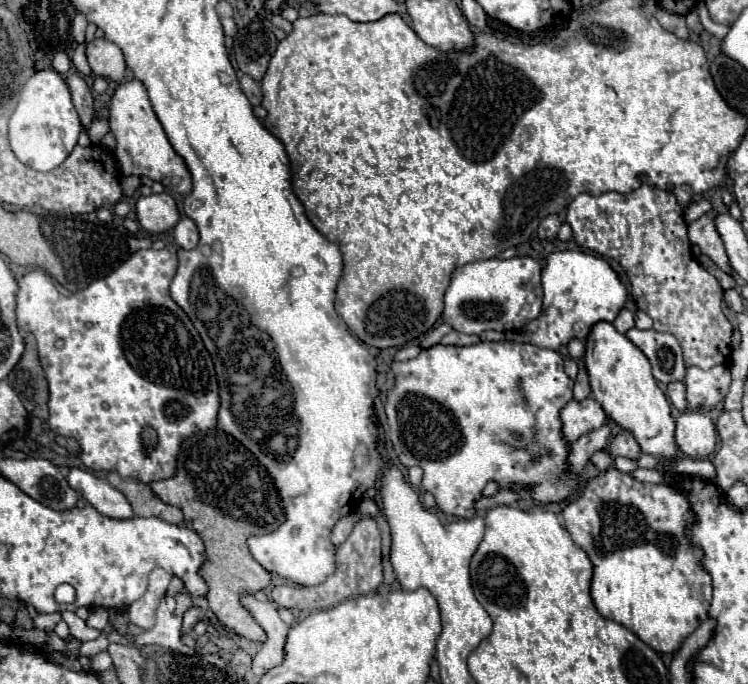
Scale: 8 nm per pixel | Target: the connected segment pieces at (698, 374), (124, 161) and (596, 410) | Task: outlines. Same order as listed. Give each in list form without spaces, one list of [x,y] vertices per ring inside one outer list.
[[[716,365],[712,369],[690,367],[686,371],[686,399],[690,409],[698,407],[714,407],[724,401],[728,387],[732,383],[730,367]]]
[[[132,79],[132,81],[122,83],[116,89],[112,103],[110,103],[110,129],[118,143],[114,157],[116,157],[118,169],[124,177],[144,175],[144,177],[150,177],[152,181],[162,183],[166,189],[170,189],[174,193],[182,193],[182,195],[190,193],[190,189],[192,189],[190,173],[188,173],[184,161],[176,155],[176,151],[168,143],[168,137],[150,105],[148,91],[140,81]]]
[[[592,397],[584,401],[570,401],[562,411],[560,411],[562,423],[564,423],[564,437],[568,443],[578,441],[584,433],[590,433],[598,429],[600,425],[606,425],[606,413],[600,407],[598,401]]]

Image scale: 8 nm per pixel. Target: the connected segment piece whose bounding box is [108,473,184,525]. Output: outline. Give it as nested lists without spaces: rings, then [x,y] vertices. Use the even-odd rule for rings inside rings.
[[[108,473],[108,481],[110,485],[114,485],[118,491],[126,495],[126,499],[130,501],[138,517],[158,517],[176,525],[184,523],[182,511],[178,507],[168,507],[166,503],[162,503],[150,491],[148,485],[142,485],[140,481],[134,481],[134,479],[122,479],[118,473]]]

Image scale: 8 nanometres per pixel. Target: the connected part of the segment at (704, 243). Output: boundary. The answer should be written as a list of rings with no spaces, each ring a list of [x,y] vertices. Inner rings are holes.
[[[702,215],[700,219],[696,219],[694,223],[688,225],[688,237],[692,243],[696,243],[702,253],[706,253],[722,271],[730,273],[732,267],[728,263],[728,255],[724,251],[724,243],[716,231],[714,219],[708,215]]]

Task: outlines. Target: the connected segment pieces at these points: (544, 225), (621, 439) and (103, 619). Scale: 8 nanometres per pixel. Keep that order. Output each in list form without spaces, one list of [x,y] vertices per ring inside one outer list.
[[[548,215],[540,221],[540,227],[538,227],[538,237],[540,239],[554,239],[556,233],[560,229],[560,219],[558,215]]]
[[[622,431],[618,433],[612,441],[610,441],[610,455],[612,457],[628,457],[628,459],[638,459],[642,455],[640,445],[636,443],[634,435],[630,431]]]
[[[92,609],[86,623],[88,623],[90,627],[96,627],[96,629],[106,627],[106,625],[108,625],[108,609]]]

